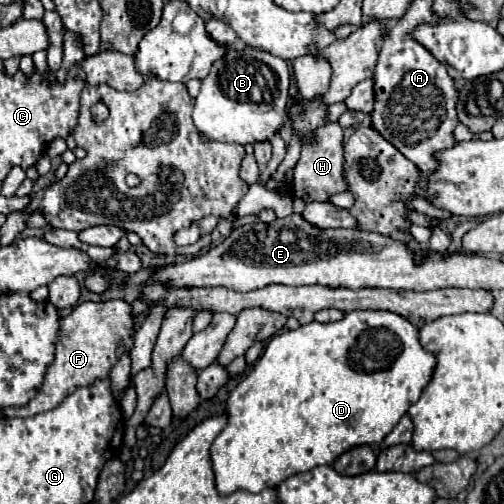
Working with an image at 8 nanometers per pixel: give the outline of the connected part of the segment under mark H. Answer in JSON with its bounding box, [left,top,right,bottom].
[291,123,347,203]

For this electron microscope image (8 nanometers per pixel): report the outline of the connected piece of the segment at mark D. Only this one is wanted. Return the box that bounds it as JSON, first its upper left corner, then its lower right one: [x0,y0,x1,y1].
[211,311,435,497]

